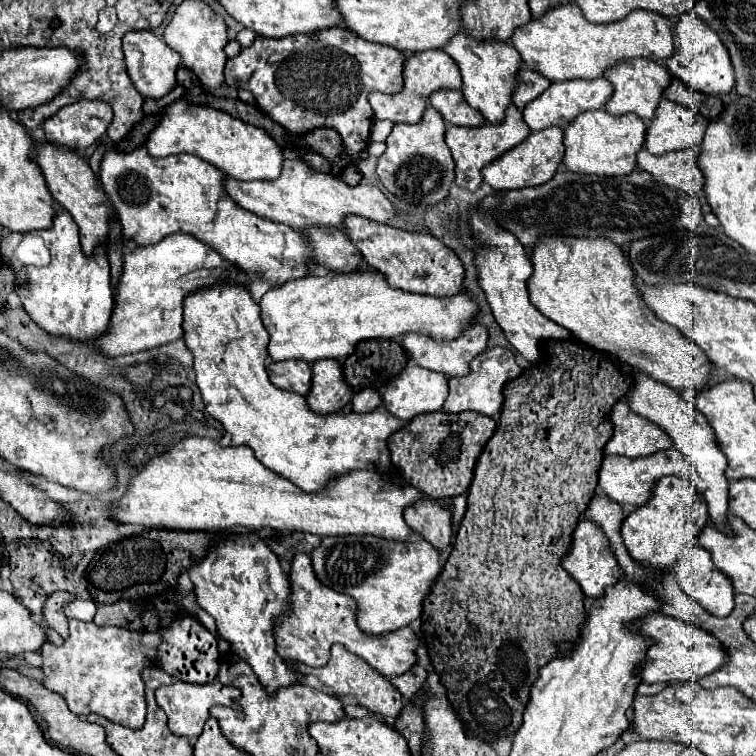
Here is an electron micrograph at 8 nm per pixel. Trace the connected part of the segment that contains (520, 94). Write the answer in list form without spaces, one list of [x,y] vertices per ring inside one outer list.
[[[521,69],[519,71],[519,85],[513,95],[513,105],[519,111],[523,111],[525,105],[529,101],[533,101],[535,97],[539,97],[549,85],[551,85],[551,81],[547,77],[543,77],[541,73],[537,73],[533,69]]]

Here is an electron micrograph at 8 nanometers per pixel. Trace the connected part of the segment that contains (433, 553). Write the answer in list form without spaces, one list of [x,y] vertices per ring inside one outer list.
[[[335,535],[325,537],[317,549],[311,553],[313,569],[317,579],[345,595],[351,595],[359,605],[359,627],[369,635],[383,635],[401,627],[407,627],[421,615],[421,603],[441,573],[439,551],[425,539],[411,541],[393,541],[375,535]]]

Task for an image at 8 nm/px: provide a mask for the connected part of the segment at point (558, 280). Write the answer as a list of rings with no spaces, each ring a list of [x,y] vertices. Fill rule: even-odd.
[[[541,237],[541,241],[531,251],[531,263],[533,263],[533,275],[527,281],[531,303],[549,319],[559,323],[561,327],[569,329],[581,343],[609,353],[617,361],[625,361],[625,365],[639,369],[653,379],[675,387],[679,391],[701,391],[709,377],[711,377],[711,361],[707,355],[693,343],[689,337],[685,337],[679,329],[673,329],[673,325],[665,325],[663,321],[657,321],[653,317],[653,311],[647,309],[647,305],[641,301],[637,287],[635,287],[635,275],[631,267],[625,263],[623,251],[611,243],[609,239],[575,239],[575,237]]]

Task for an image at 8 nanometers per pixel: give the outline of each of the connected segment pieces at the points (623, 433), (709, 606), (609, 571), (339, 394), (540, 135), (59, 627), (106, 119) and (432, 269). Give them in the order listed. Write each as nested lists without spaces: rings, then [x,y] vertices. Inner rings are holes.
[[[619,401],[611,411],[613,437],[605,445],[607,455],[647,457],[661,449],[669,449],[671,437],[653,421],[635,415],[627,401]]]
[[[697,543],[689,549],[689,553],[685,553],[685,557],[681,557],[681,561],[673,567],[669,569],[669,572],[674,581],[689,595],[689,597],[693,597],[693,599],[697,599],[699,601],[699,605],[703,607],[703,609],[707,609],[711,615],[715,615],[715,617],[727,617],[731,611],[733,611],[733,597],[735,597],[735,593],[733,593],[733,585],[731,585],[731,581],[729,581],[729,577],[725,577],[725,573],[721,573],[715,565],[713,565],[713,561],[711,561],[711,553],[707,551],[707,549],[703,549],[703,547],[696,548]]]
[[[581,517],[579,525],[577,525],[577,529],[573,533],[571,551],[563,559],[563,567],[567,569],[567,573],[571,573],[571,577],[581,585],[583,593],[587,597],[591,597],[591,599],[601,597],[605,593],[605,589],[615,585],[623,575],[623,571],[621,571],[621,567],[619,567],[619,563],[617,563],[617,559],[613,555],[613,547],[609,545],[609,539],[601,531],[603,529],[597,523]]]
[[[321,359],[313,363],[313,385],[307,403],[315,413],[327,415],[341,411],[353,397],[353,389],[345,383],[341,363],[337,359]]]
[[[549,127],[545,131],[531,133],[523,143],[519,143],[517,147],[495,159],[491,165],[487,165],[483,169],[483,181],[497,191],[535,187],[547,183],[549,177],[555,175],[561,161],[563,161],[563,129]]]
[[[57,591],[53,593],[47,601],[45,601],[45,609],[43,609],[43,617],[45,617],[45,623],[47,627],[51,627],[53,631],[57,631],[63,639],[69,637],[69,631],[67,631],[67,617],[63,613],[63,607],[67,603],[71,603],[77,595],[73,593],[67,593],[67,591]]]
[[[77,101],[51,115],[43,123],[43,131],[47,141],[69,149],[85,149],[105,135],[111,121],[111,105],[103,101]]]
[[[349,215],[343,221],[343,233],[347,239],[359,249],[363,259],[377,271],[381,271],[389,285],[399,287],[411,293],[425,293],[433,297],[451,297],[463,289],[465,269],[455,253],[443,245],[443,241],[435,239],[433,235],[411,233],[403,229],[395,229],[385,223],[369,221],[365,217]]]

